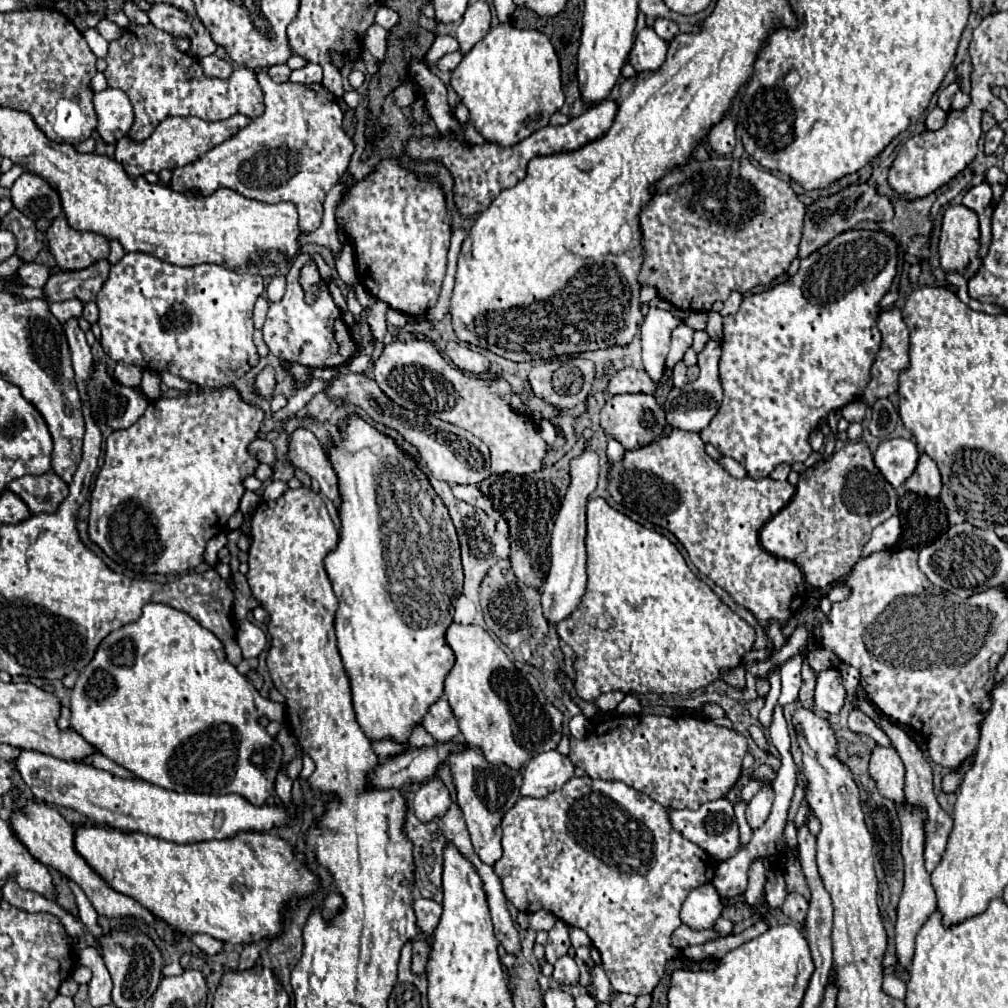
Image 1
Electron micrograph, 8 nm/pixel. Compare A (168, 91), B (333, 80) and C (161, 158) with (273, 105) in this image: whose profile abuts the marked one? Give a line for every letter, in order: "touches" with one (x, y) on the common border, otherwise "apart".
A: touches (263, 97)
B: touches (329, 90)
C: touches (212, 148)

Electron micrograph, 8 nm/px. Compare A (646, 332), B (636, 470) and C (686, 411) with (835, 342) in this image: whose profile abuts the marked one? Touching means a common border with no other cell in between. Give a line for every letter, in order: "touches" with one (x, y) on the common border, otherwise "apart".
A: apart
B: touches (758, 478)
C: touches (721, 388)

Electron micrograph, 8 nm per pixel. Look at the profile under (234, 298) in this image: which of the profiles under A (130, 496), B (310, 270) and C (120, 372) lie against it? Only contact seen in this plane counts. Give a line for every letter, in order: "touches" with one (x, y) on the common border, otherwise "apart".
A: touches (222, 387)
B: apart
C: touches (131, 363)

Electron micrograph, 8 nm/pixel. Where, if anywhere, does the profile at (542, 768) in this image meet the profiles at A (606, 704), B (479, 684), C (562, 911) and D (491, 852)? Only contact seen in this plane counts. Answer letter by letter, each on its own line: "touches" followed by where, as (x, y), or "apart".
A: apart
B: touches (536, 755)
C: touches (549, 792)
D: touches (521, 782)

